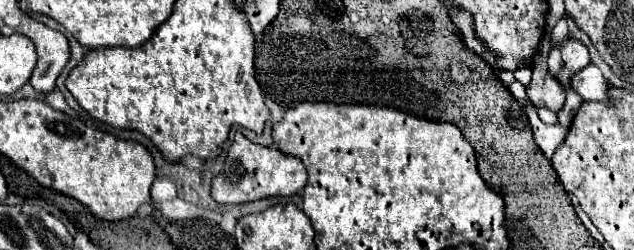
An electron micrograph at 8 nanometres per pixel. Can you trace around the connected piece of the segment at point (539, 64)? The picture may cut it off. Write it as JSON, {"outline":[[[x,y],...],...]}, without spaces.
{"outline":[[[544,33],[540,47],[536,51],[536,57],[532,61],[532,81],[526,87],[528,97],[536,107],[546,107],[554,113],[558,113],[564,105],[564,89],[560,89],[560,83],[554,77],[548,77],[548,51],[550,51],[550,35]]]}

